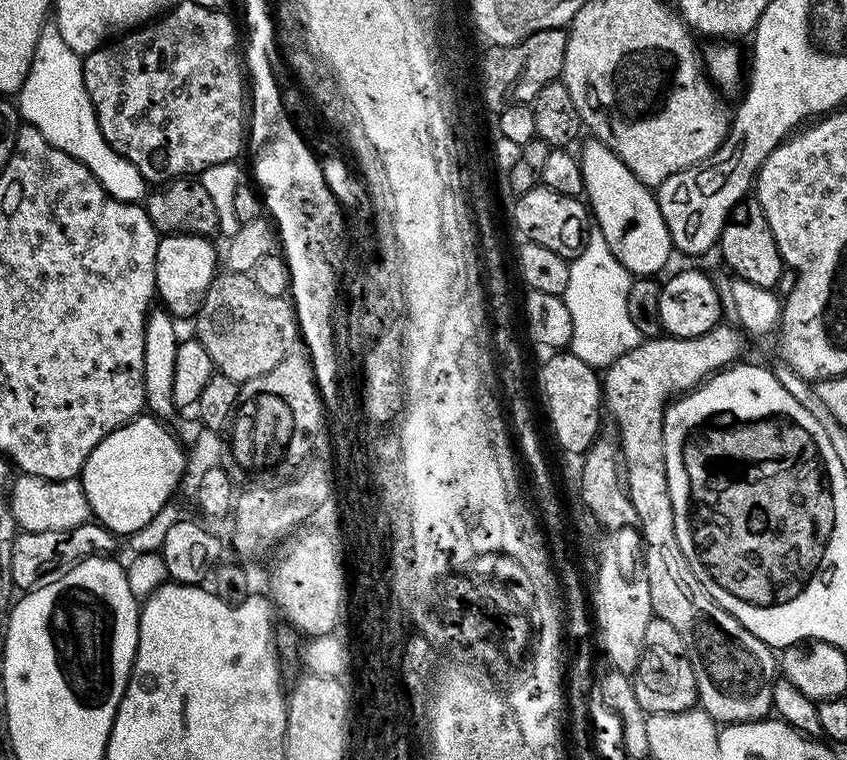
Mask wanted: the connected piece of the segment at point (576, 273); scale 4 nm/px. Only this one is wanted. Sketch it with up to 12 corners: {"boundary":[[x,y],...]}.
{"boundary":[[591,225],[562,297],[570,354],[604,370],[644,337],[633,276]]}

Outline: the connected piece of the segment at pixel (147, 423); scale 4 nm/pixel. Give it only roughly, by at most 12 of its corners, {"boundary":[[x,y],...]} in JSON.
{"boundary":[[141,414],[86,458],[89,513],[128,538],[173,499],[185,445]]}

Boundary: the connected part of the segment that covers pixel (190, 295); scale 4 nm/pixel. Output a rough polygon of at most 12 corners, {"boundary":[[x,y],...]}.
{"boundary":[[161,235],[156,295],[195,317],[218,275],[207,236]]}

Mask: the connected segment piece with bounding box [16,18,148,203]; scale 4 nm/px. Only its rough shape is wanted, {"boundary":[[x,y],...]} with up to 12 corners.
{"boundary":[[54,18],[39,32],[17,111],[112,197],[148,182],[106,142],[83,59]]}

